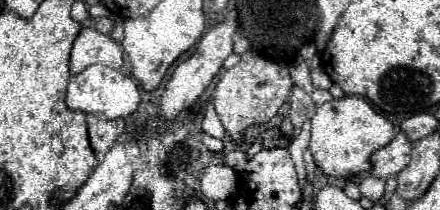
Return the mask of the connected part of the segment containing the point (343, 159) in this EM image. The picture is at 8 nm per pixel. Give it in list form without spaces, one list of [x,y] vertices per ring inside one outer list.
[[[342,96],[338,100],[318,106],[310,122],[312,122],[310,152],[314,156],[316,166],[328,176],[366,172],[370,168],[370,154],[386,146],[396,134],[396,128],[360,96]]]

